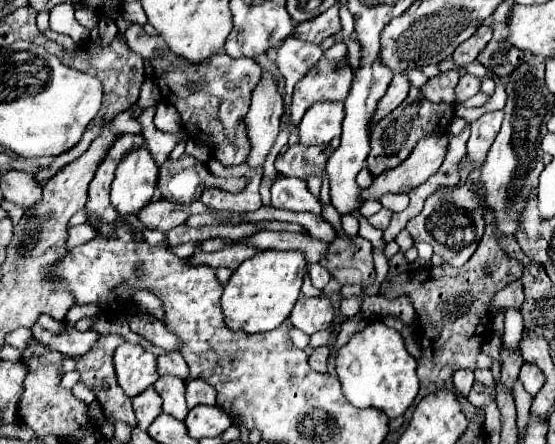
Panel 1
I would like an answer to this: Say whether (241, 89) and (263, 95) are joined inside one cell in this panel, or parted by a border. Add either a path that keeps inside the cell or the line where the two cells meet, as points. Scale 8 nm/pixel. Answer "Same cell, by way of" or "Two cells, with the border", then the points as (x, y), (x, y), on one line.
Two cells, with the border (251, 149), (244, 120), (250, 107), (253, 91), (261, 82), (262, 70)

